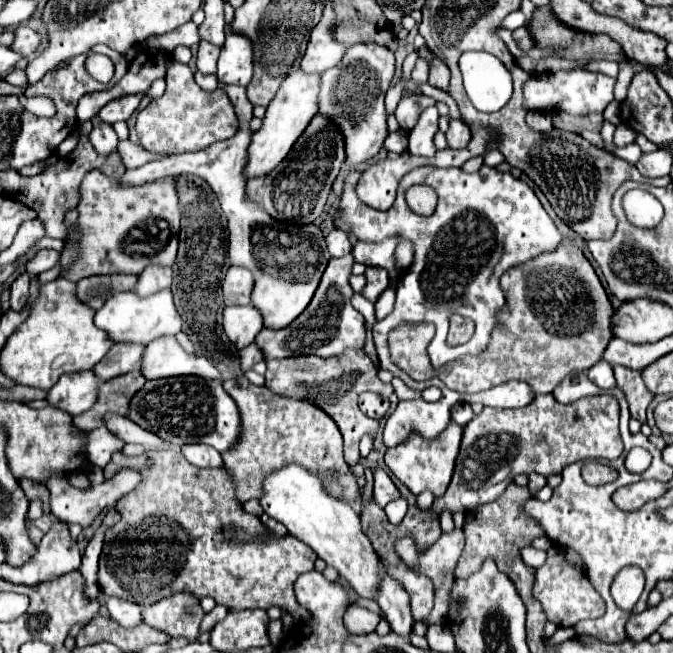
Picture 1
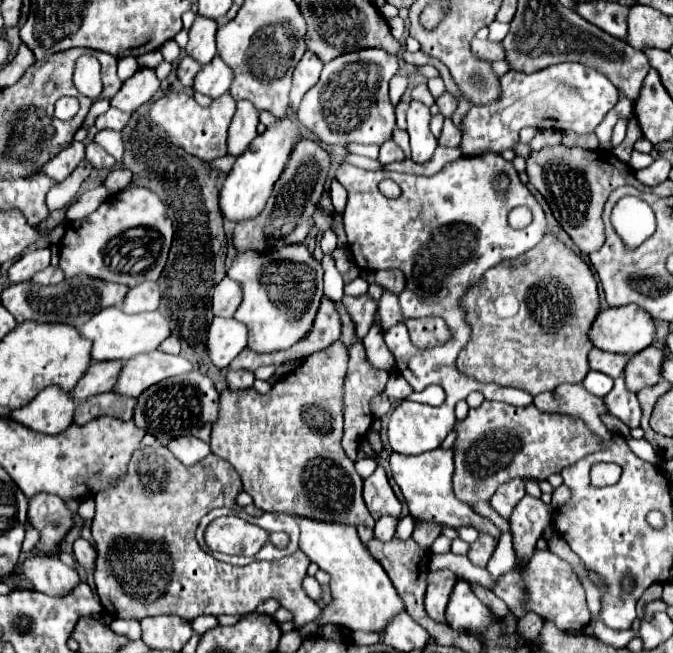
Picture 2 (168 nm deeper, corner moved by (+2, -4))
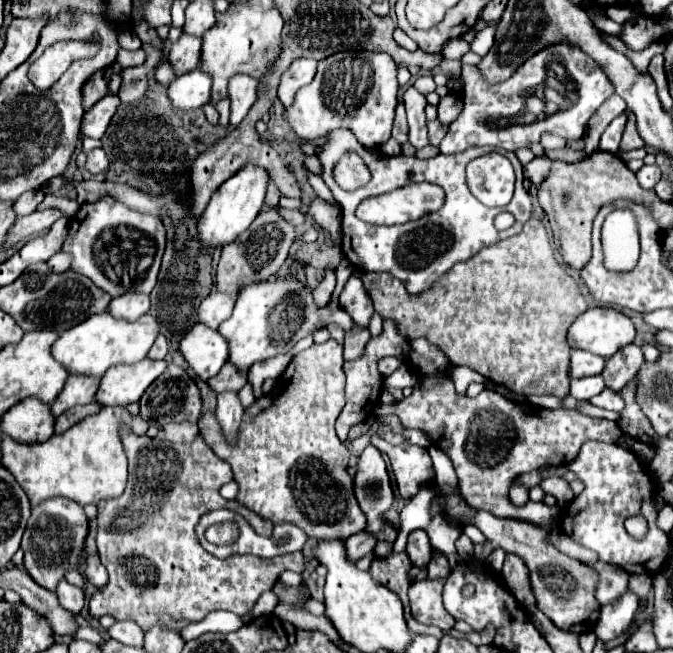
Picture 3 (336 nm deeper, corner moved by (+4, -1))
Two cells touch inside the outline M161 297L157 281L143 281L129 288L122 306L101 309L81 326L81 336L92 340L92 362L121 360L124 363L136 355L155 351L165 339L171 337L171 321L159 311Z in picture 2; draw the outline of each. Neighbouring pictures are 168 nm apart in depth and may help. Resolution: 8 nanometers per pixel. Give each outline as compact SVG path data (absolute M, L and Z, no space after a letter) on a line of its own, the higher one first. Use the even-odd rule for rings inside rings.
M143 281L136 287L129 288L121 308L128 314L159 310L161 297L157 281Z
M121 306L107 307L96 313L84 326L81 336L92 340L92 362L121 360L123 363L136 355L155 351L172 336L171 321L161 311L128 314Z

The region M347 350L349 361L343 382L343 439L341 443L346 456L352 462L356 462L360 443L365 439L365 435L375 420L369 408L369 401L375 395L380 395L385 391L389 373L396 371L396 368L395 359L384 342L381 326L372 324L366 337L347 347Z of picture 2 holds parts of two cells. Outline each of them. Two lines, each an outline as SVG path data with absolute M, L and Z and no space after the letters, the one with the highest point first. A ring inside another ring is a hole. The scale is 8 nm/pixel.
M372 324L368 334L361 339L360 343L364 345L368 364L373 369L387 371L387 373L396 371L395 359L384 342L381 326Z
M360 342L350 345L350 347L347 347L347 350L349 361L347 364L347 374L343 382L343 439L341 443L346 456L352 462L356 462L360 443L365 439L365 435L371 429L370 426L375 420L369 408L369 401L375 395L380 395L385 391L389 373L373 369L368 364L365 347Z

